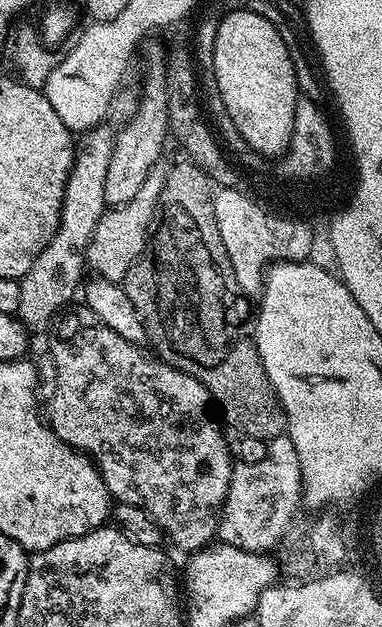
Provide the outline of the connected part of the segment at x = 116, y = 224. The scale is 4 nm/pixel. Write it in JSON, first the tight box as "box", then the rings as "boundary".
{"box":[84,169,164,283],"boundary":[[[153,169],[146,177],[146,181],[142,181],[142,189],[138,189],[138,193],[134,193],[134,197],[130,197],[130,201],[117,207],[108,207],[105,210],[90,237],[88,248],[84,251],[87,270],[92,271],[93,276],[111,283],[120,283],[126,277],[130,265],[134,265],[136,258],[145,254],[148,237],[160,206],[164,177],[163,170]]]}

